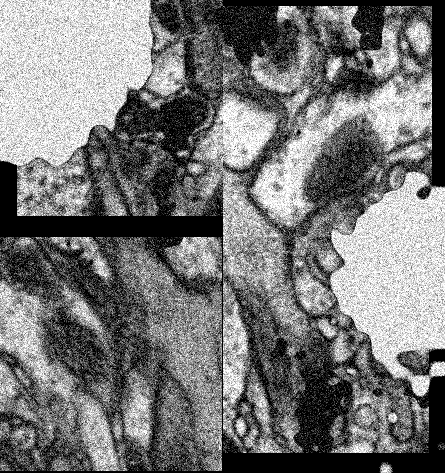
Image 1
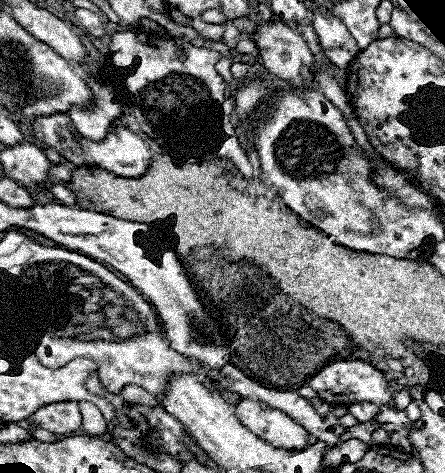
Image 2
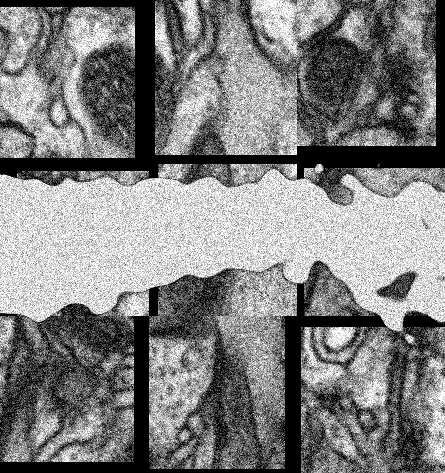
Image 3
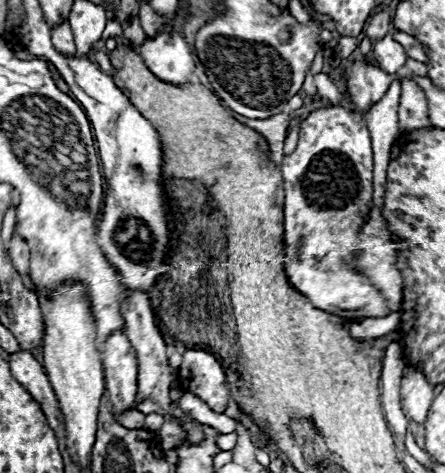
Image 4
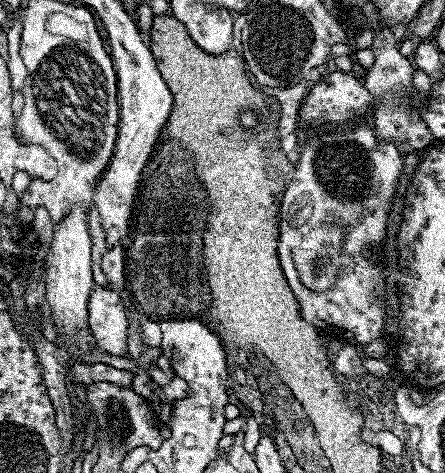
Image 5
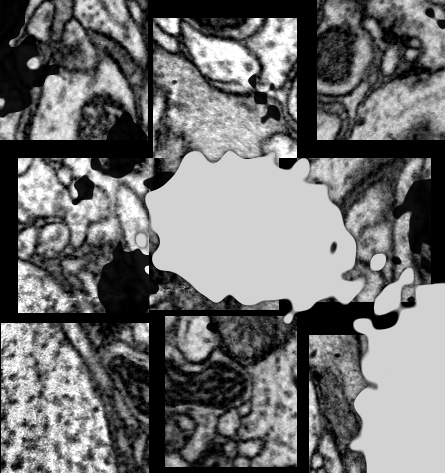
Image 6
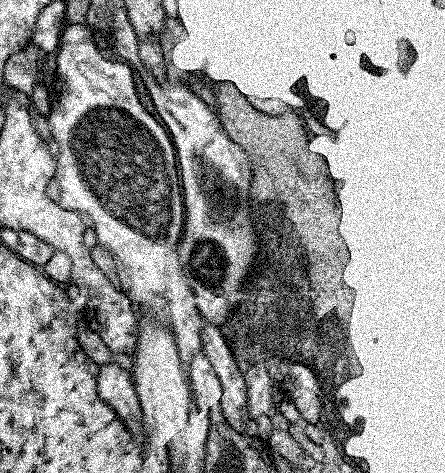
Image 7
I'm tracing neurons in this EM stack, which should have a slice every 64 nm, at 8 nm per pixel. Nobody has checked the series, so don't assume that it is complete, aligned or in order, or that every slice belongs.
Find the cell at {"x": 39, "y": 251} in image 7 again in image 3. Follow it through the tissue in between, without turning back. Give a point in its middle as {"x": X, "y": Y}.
{"x": 13, "y": 145}

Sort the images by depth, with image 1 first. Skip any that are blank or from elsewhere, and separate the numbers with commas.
1, 6, 3, 5, 2, 4, 7

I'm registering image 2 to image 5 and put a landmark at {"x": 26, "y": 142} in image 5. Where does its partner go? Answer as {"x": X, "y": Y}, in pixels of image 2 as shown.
{"x": 65, "y": 359}

